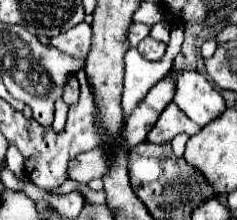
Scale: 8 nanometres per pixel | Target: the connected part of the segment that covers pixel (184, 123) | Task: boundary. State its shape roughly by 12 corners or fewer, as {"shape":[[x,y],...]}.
{"shape":[[175,103],[163,109],[147,141],[161,145],[201,127]]}

